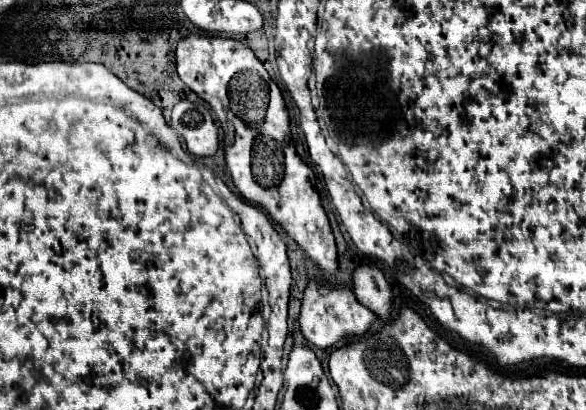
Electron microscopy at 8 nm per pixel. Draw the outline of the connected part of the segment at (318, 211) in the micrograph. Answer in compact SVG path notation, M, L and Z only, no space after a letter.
M190 34L176 46L176 68L180 80L216 112L224 130L226 166L242 198L266 210L322 268L322 274L332 280L338 268L338 254L316 177L290 142L288 110L264 64L240 40Z

